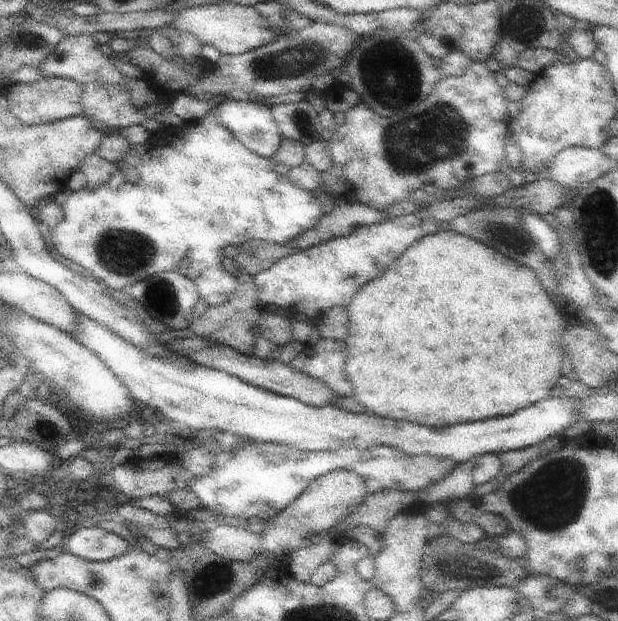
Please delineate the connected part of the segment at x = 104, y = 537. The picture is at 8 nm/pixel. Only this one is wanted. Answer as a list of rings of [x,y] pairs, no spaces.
[[[80,523],[77,530],[74,533],[68,533],[66,538],[66,550],[78,557],[97,562],[122,557],[129,549],[128,542],[120,535],[111,533],[91,523]]]

